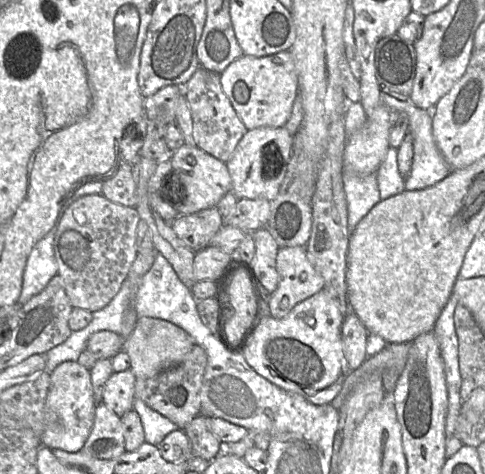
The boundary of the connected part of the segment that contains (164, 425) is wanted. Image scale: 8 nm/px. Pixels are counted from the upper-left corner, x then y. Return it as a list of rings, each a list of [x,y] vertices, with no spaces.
[[[135,398],[133,409],[139,414],[144,429],[145,442],[152,445],[159,443],[172,431],[178,430],[176,424]]]

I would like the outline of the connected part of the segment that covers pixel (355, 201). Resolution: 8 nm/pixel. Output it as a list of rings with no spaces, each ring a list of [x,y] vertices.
[[[343,167],[342,179],[348,206],[348,227],[349,231],[352,231],[381,201],[377,173],[357,176],[353,173],[346,173]]]

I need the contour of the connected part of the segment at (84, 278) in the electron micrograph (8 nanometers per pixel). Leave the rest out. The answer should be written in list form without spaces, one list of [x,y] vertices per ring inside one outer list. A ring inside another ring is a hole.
[[[102,194],[82,195],[64,208],[54,238],[54,254],[74,308],[98,311],[119,292],[138,254],[136,232],[140,219],[135,207],[111,202]]]

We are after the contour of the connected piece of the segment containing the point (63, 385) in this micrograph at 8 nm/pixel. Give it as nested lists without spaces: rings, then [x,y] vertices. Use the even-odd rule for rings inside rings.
[[[65,361],[51,373],[45,404],[45,429],[40,436],[43,446],[68,452],[80,451],[92,430],[97,403],[94,399],[90,370],[77,361]]]

